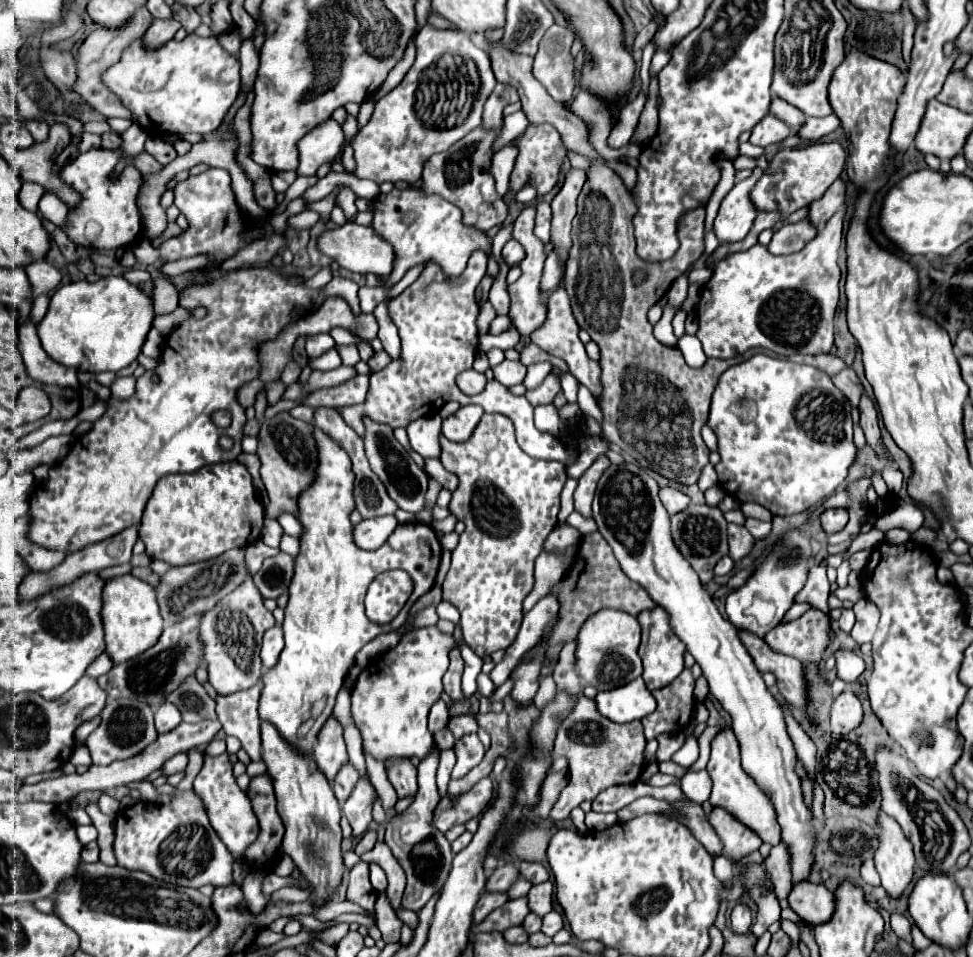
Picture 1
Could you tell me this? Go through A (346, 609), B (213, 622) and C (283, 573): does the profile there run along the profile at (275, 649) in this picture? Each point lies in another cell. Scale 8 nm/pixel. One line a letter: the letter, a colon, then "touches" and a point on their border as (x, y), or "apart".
A: touches (281, 651)
B: touches (261, 647)
C: apart

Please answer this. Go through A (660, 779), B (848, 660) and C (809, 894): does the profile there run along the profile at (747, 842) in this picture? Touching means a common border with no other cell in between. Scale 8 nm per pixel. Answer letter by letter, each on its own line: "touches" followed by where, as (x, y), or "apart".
A: apart
B: apart
C: apart

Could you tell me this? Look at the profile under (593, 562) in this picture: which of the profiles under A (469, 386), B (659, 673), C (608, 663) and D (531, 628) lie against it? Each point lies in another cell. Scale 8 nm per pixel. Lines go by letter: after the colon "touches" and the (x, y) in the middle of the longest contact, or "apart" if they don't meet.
A: apart
B: touches (646, 610)
C: touches (600, 610)
D: touches (558, 605)

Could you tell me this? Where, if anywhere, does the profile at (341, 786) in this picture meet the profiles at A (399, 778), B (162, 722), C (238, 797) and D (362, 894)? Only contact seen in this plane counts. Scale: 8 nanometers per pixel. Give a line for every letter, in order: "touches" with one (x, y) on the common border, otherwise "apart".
A: apart
B: apart
C: apart
D: apart

